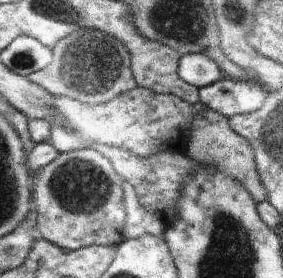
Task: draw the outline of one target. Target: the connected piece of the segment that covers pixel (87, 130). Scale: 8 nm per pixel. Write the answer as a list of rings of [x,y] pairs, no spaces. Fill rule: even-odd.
[[[135,88],[99,106],[87,106],[67,96],[53,96],[51,108],[55,110],[57,120],[61,118],[67,120],[67,124],[61,126],[57,120],[49,118],[53,126],[51,126],[51,134],[47,142],[57,152],[79,150],[91,144],[105,144],[105,146],[127,148],[129,152],[135,152],[137,156],[143,156],[143,158],[157,154],[161,150],[159,148],[161,140],[163,142],[171,140],[173,132],[181,132],[187,142],[193,122],[197,116],[203,115],[208,110],[201,102],[189,103],[175,95],[156,94],[147,88]],[[167,132],[169,132],[169,138],[165,138]]]

